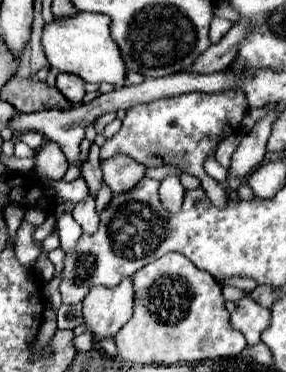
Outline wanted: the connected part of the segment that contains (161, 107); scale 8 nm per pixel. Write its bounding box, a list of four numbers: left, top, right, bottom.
[100,90,247,208]

